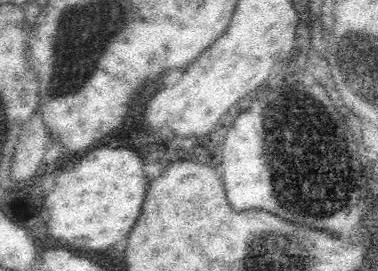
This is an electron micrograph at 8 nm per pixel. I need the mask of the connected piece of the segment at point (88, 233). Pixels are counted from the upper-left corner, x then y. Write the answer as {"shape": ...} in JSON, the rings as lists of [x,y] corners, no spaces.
{"shape":[[[98,145],[94,148],[78,160],[67,162],[66,166],[80,164],[72,172],[60,172],[56,176],[56,188],[44,196],[43,204],[50,215],[48,232],[54,238],[66,240],[76,248],[106,250],[122,240],[136,224],[142,214],[150,178],[144,172],[144,160],[134,150]]]}

